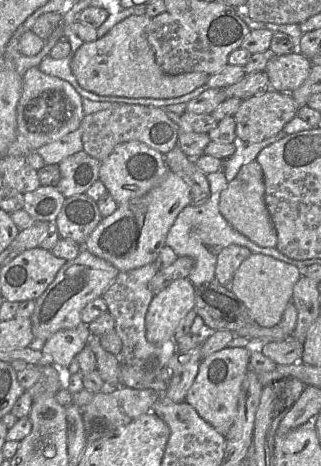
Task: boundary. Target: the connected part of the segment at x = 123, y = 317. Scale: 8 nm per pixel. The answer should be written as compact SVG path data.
M155 263L147 264L140 268L136 268L127 272L119 272L114 283L105 291L102 298L105 300L108 312L115 320L115 332L122 341L122 349L118 356L121 364L127 365L142 373L146 379L155 379L159 372L167 367L171 357L176 353L176 345L174 340L168 340L162 344L152 344L146 339L145 318L153 298L153 293L150 289L150 282L158 272L158 267Z

